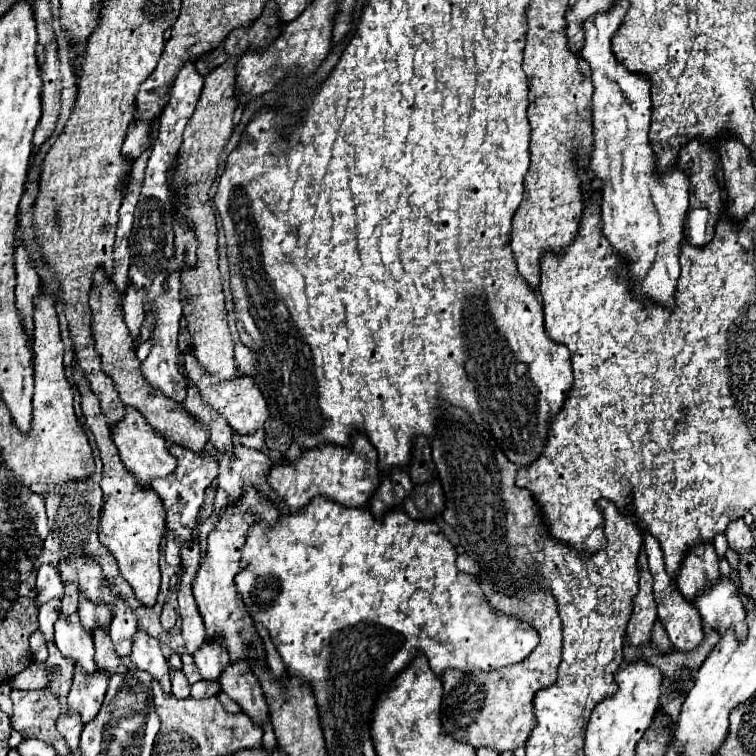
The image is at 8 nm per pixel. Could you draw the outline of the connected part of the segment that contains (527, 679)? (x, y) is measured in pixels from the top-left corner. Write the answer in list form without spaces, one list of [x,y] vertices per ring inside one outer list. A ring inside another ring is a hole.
[[[482,580],[480,586],[494,610],[502,614],[520,614],[526,622],[530,622],[540,634],[540,644],[526,660],[510,668],[492,670],[492,672],[446,670],[442,674],[442,682],[444,682],[442,726],[450,736],[474,748],[490,746],[496,748],[498,752],[516,750],[528,740],[532,728],[536,726],[536,716],[532,706],[536,692],[552,686],[554,680],[558,678],[558,664],[562,660],[562,622],[558,616],[556,598],[546,588],[528,586],[522,592],[522,596],[516,598],[498,592],[494,584],[488,584],[488,580]]]

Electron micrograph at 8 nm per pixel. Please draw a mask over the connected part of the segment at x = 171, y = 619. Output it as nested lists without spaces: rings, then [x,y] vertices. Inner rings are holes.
[[[164,604],[164,610],[162,610],[162,626],[164,626],[166,630],[172,630],[174,624],[176,624],[176,618],[178,618],[176,610],[174,610],[172,606]]]

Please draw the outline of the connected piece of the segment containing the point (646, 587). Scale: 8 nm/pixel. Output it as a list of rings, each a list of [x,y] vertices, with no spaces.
[[[640,550],[638,556],[638,572],[640,572],[640,590],[634,598],[634,610],[628,620],[628,638],[634,646],[646,644],[652,636],[652,626],[656,622],[656,600],[652,596],[652,574],[648,570],[646,550]]]

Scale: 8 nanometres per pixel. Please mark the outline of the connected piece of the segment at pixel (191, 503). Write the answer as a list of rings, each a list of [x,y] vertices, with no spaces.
[[[166,442],[168,452],[178,460],[178,466],[172,474],[164,478],[156,478],[150,482],[150,488],[160,496],[164,510],[166,510],[166,548],[164,548],[164,560],[170,566],[180,566],[180,546],[192,539],[192,533],[197,526],[198,510],[204,502],[204,492],[212,484],[212,480],[218,476],[218,462],[210,456],[210,452],[192,452],[184,446]]]

